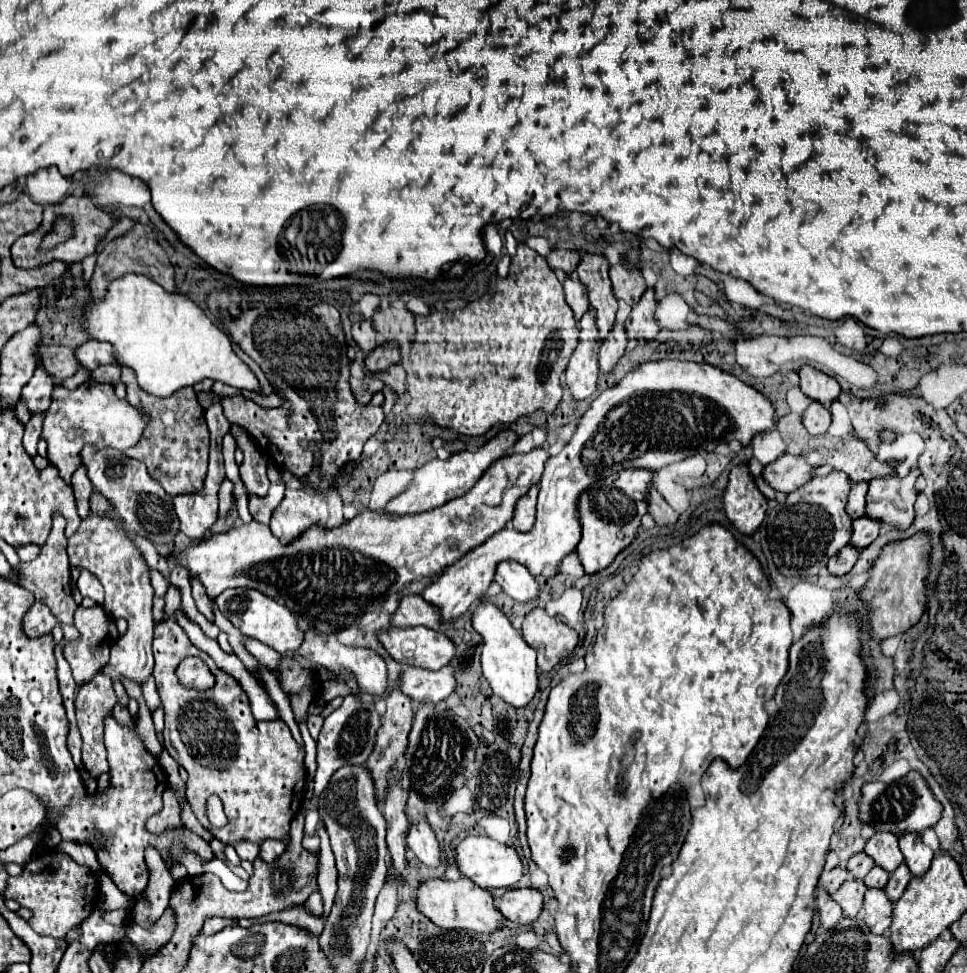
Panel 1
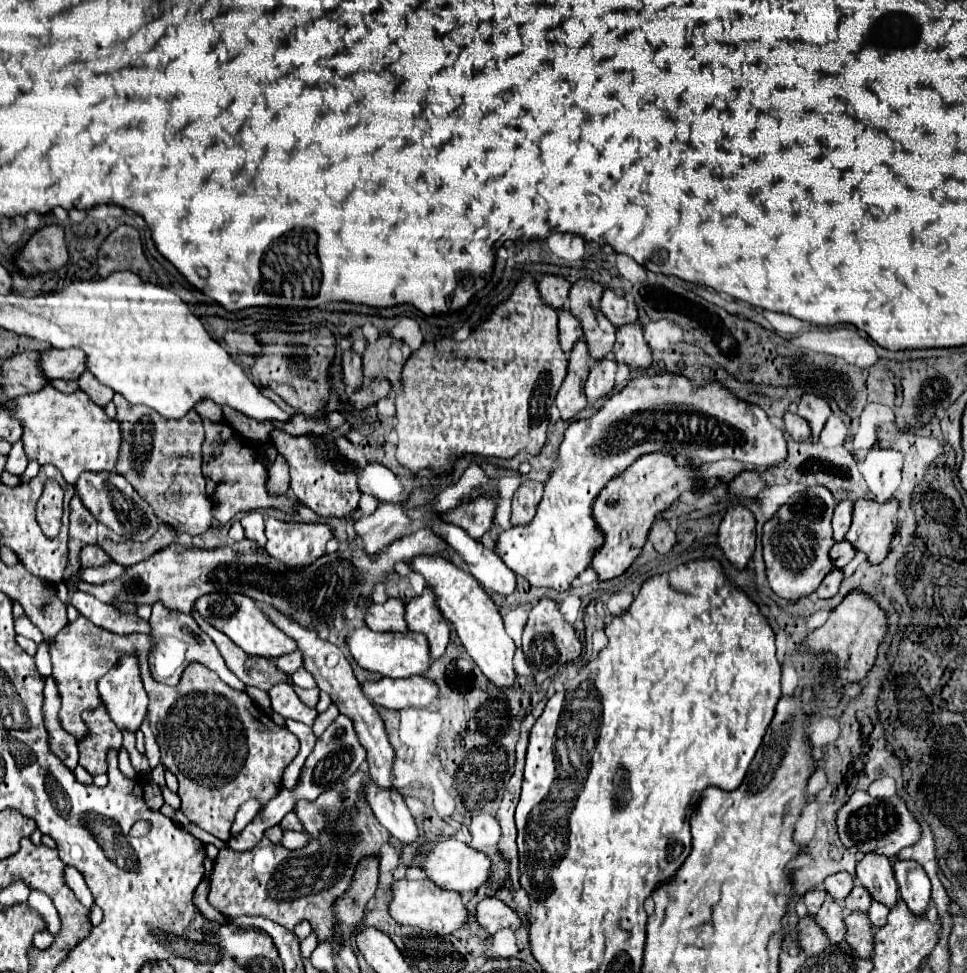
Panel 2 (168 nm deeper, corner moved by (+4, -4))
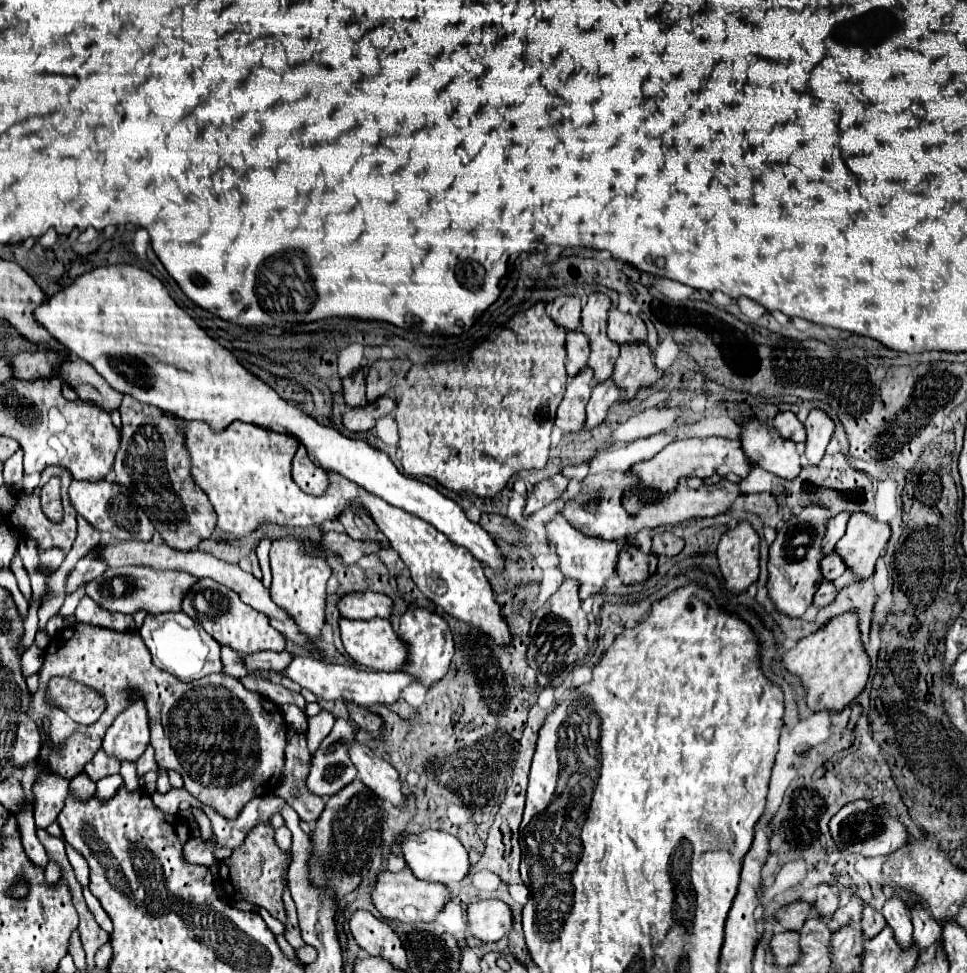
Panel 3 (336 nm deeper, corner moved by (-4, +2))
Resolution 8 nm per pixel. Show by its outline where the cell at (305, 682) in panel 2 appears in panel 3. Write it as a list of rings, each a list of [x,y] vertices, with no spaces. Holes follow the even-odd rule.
[[[295,657],[291,661],[291,665],[283,671],[289,679],[293,679],[295,683],[299,683],[301,687],[313,691],[319,699],[327,699],[327,701],[335,701],[335,699],[343,699],[343,701],[355,701],[359,705],[371,707],[371,705],[391,705],[401,697],[401,691],[407,685],[413,685],[415,679],[411,679],[411,675],[407,675],[405,671],[397,671],[397,673],[383,673],[383,671],[363,671],[363,669],[355,669],[353,665],[333,665],[333,663],[323,663],[315,657]]]

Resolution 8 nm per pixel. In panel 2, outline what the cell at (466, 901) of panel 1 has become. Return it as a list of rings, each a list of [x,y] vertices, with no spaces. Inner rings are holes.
[[[399,879],[391,883],[391,901],[389,901],[389,915],[399,923],[399,925],[411,925],[419,929],[427,929],[433,933],[451,933],[467,923],[467,909],[463,907],[461,895],[455,891],[439,889],[437,885],[431,885],[431,881],[409,881],[409,879]]]

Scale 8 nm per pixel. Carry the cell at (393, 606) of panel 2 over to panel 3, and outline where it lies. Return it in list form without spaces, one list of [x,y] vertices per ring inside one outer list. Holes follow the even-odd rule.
[[[373,591],[345,595],[339,601],[339,611],[341,617],[347,619],[375,619],[375,617],[389,619],[393,615],[391,599],[387,599],[387,595],[373,593]]]

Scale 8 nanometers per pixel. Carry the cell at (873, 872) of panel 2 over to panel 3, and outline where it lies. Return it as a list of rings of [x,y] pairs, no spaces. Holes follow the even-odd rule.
[[[889,893],[881,907],[881,913],[887,919],[887,925],[895,931],[895,939],[899,941],[899,945],[909,947],[913,941],[913,925],[907,913],[905,901],[899,895]]]

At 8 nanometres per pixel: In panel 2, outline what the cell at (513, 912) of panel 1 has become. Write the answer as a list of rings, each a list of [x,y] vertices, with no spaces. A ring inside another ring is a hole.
[[[487,897],[487,899],[483,899],[483,901],[477,905],[473,917],[475,917],[477,923],[485,929],[487,935],[495,935],[499,929],[505,929],[505,927],[515,931],[515,929],[521,925],[517,913],[511,911],[511,909],[509,909],[501,899],[497,899],[497,897]]]

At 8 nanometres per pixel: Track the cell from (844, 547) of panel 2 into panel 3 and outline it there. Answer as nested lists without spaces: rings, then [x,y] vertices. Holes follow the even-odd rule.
[[[831,553],[831,555],[825,555],[823,561],[821,561],[821,571],[823,571],[823,577],[829,579],[829,581],[835,581],[839,575],[843,575],[843,571],[847,569],[847,565],[843,563],[843,559],[839,559],[839,555]]]

